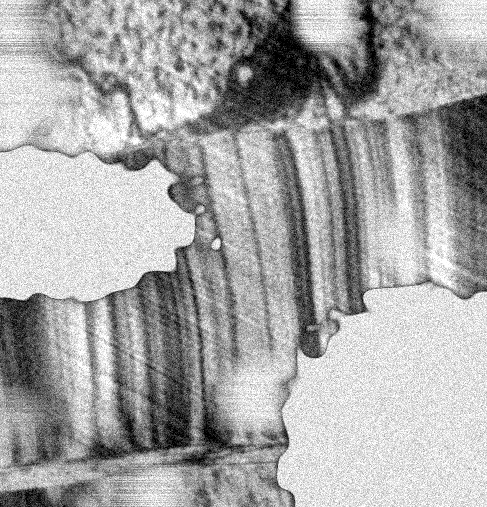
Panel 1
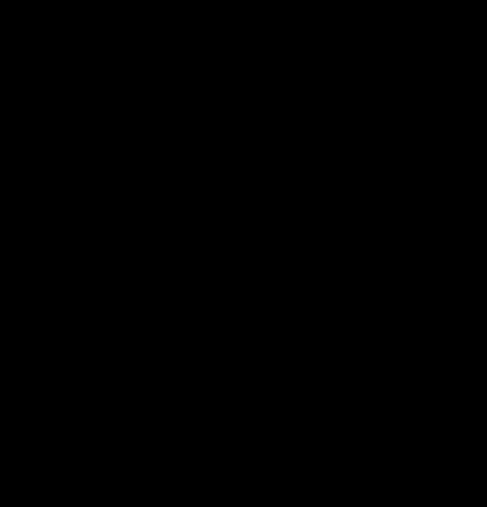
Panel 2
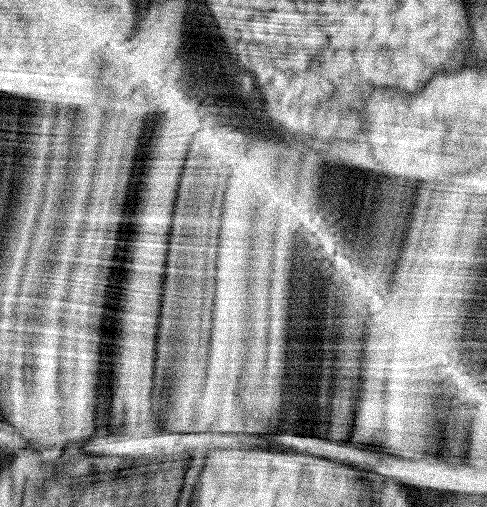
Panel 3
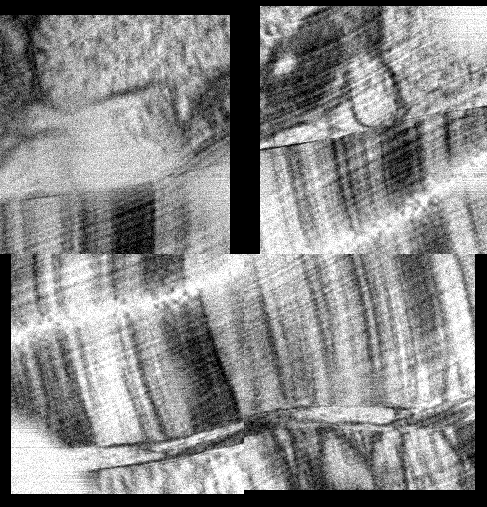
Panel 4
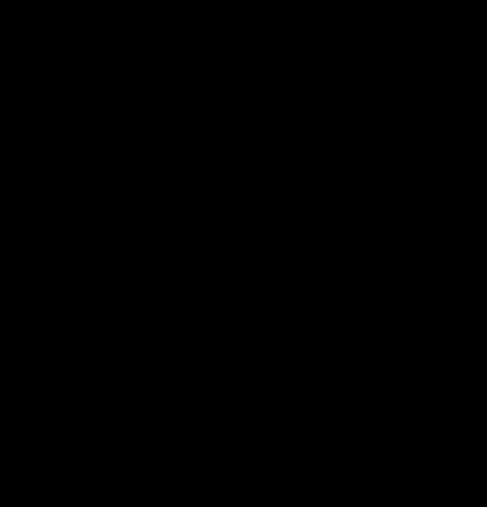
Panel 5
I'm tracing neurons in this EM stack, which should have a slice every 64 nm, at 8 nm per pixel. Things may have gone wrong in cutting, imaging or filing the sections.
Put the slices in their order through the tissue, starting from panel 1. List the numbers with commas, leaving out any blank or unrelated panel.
1, 3, 4

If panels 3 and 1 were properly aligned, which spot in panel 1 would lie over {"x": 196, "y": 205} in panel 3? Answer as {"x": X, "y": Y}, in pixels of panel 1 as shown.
{"x": 280, "y": 212}

